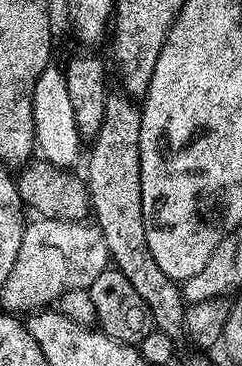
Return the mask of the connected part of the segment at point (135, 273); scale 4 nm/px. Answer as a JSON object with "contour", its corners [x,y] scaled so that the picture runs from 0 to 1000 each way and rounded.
{"contour":[[[521,260],[446,262],[417,325],[417,347],[372,388],[376,421],[360,429],[360,533],[388,612],[434,653],[455,721],[550,773],[550,795],[583,806],[599,839],[624,852],[636,896],[686,913],[740,943],[769,929],[769,831],[744,781],[632,708],[616,664],[599,664],[599,598],[583,587],[583,369],[579,290]]]}

